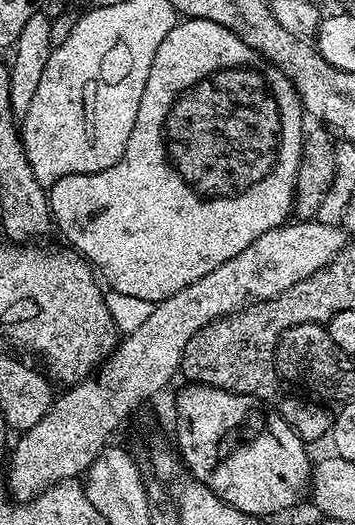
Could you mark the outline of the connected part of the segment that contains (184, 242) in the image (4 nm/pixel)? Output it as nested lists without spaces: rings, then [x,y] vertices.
[[[197,18],[178,20],[163,39],[163,43],[159,44],[159,49],[151,61],[150,75],[143,89],[143,99],[139,101],[139,115],[135,115],[135,127],[131,127],[131,139],[127,139],[127,151],[123,151],[120,159],[103,171],[63,175],[48,186],[49,212],[52,220],[56,228],[58,225],[62,235],[69,240],[66,242],[95,267],[107,285],[109,280],[108,288],[112,292],[131,295],[135,299],[147,299],[154,303],[167,299],[175,295],[175,291],[183,291],[183,287],[195,283],[195,279],[203,279],[207,271],[215,271],[219,263],[227,263],[227,259],[239,255],[243,247],[251,247],[251,243],[255,243],[259,235],[278,229],[290,220],[293,213],[293,194],[297,191],[297,172],[303,144],[301,117],[303,118],[303,110],[300,95],[283,71],[219,23]]]

